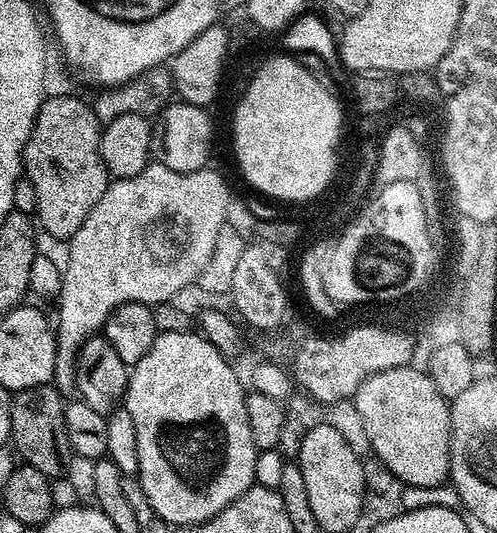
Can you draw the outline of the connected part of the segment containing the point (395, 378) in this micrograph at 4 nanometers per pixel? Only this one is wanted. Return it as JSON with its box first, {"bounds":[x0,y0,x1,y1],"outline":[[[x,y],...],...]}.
{"bounds":[355,365,453,488],"outline":[[[390,365],[374,375],[368,375],[357,387],[355,402],[369,438],[368,450],[374,451],[380,464],[406,488],[437,487],[449,479],[449,446],[453,437],[449,416],[451,403],[443,397],[443,393],[439,393],[439,389],[435,389],[435,381],[431,381],[431,377],[424,370],[416,371],[413,367],[397,366],[401,365]]]}

